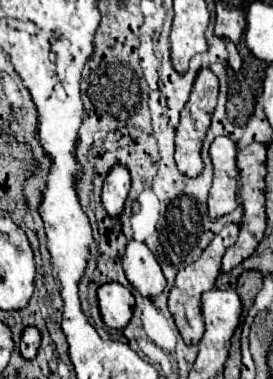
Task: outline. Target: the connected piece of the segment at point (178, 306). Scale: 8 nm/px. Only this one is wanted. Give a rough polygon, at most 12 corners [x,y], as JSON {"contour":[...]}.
{"contour":[[225,225],[195,263],[177,271],[169,313],[183,341],[203,335],[201,295],[215,287],[239,225]]}

